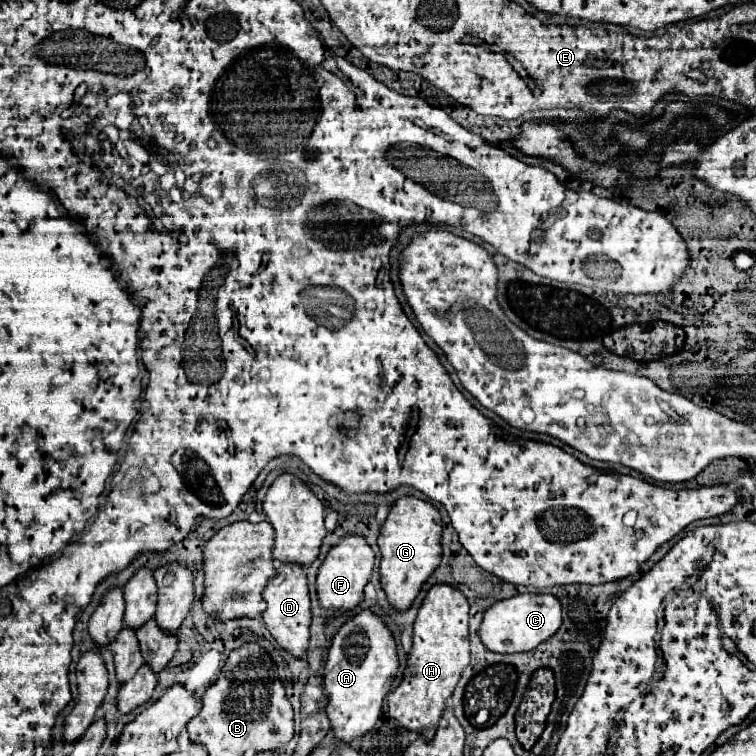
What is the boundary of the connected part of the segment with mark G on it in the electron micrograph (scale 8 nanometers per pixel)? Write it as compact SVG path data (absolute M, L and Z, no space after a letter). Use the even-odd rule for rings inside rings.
M404 496L392 506L384 526L380 528L378 548L382 554L380 586L386 592L388 604L394 610L398 612L408 610L416 600L418 592L422 590L424 582L440 566L440 558L442 558L440 536L442 536L442 518L440 512L430 502Z

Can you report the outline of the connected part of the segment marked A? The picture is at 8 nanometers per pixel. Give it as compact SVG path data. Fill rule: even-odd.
M368 610L360 612L358 616L350 618L338 630L338 634L334 636L332 646L328 650L328 662L324 664L324 694L328 698L326 714L330 718L336 742L350 744L374 728L374 724L378 722L378 718L382 714L384 698L390 692L390 682L396 678L396 672L398 672L398 654L396 654L394 636L376 614L372 614Z

